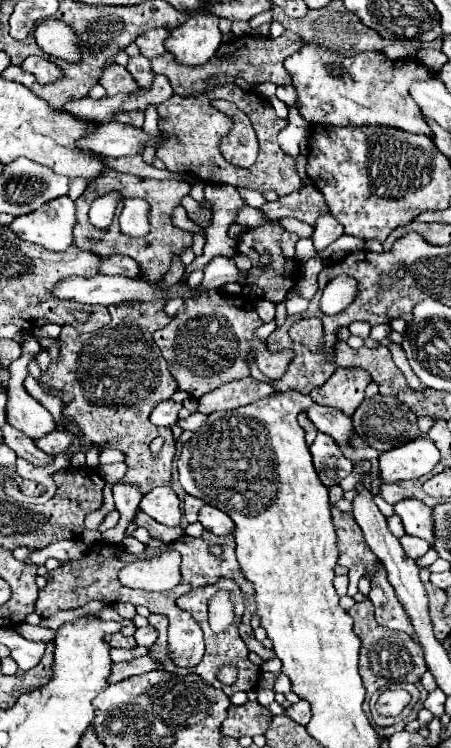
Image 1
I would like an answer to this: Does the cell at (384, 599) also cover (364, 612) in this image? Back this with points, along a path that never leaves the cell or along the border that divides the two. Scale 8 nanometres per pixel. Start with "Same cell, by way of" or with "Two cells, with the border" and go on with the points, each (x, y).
Two cells, with the border (369, 599), (374, 604), (375, 619), (378, 621), (378, 624), (406, 633), (416, 644), (420, 644)

